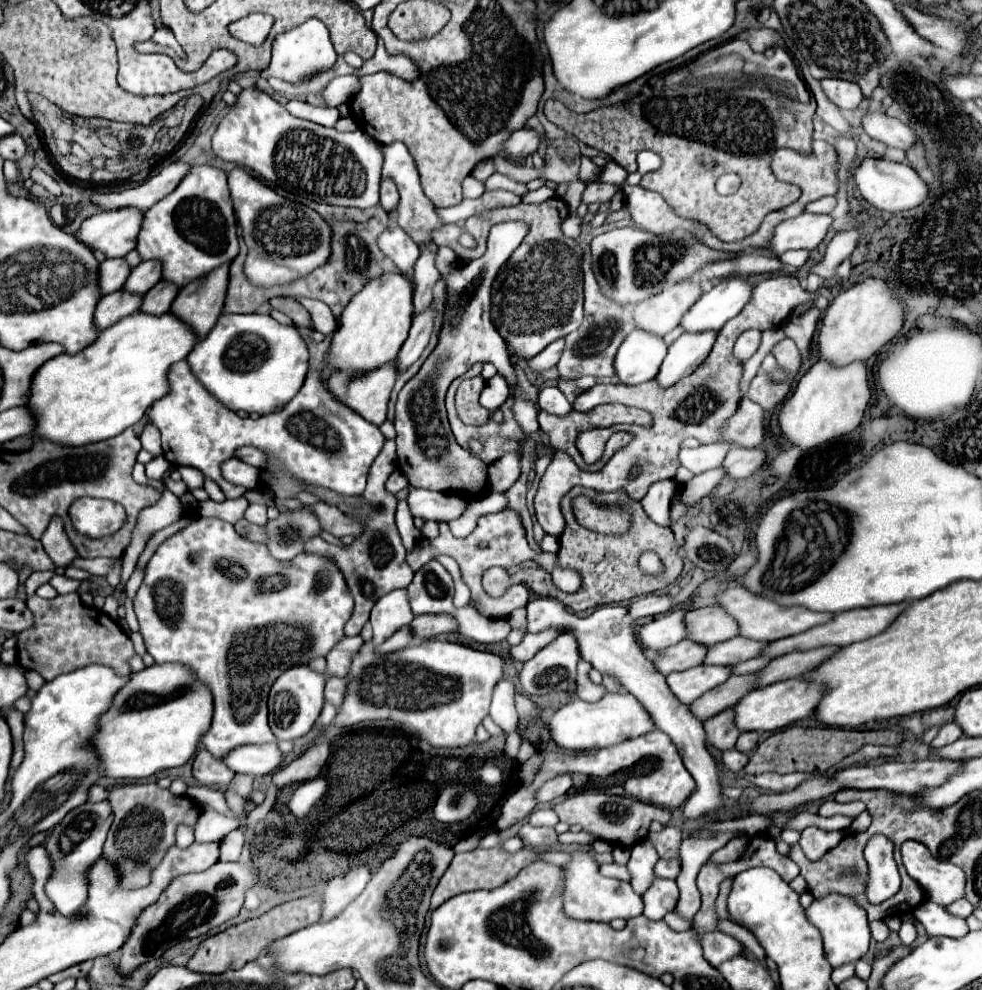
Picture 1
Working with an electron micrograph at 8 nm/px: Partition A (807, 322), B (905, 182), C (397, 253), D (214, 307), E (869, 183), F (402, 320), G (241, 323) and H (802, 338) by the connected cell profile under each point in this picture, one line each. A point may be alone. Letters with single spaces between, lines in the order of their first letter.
A H
B E
C
D
F
G

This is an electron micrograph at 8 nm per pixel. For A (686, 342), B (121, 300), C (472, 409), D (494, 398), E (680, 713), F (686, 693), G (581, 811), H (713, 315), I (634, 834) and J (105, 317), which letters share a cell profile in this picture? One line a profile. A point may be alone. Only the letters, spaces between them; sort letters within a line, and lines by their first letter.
A
B J
C
D
E
F
G I
H

